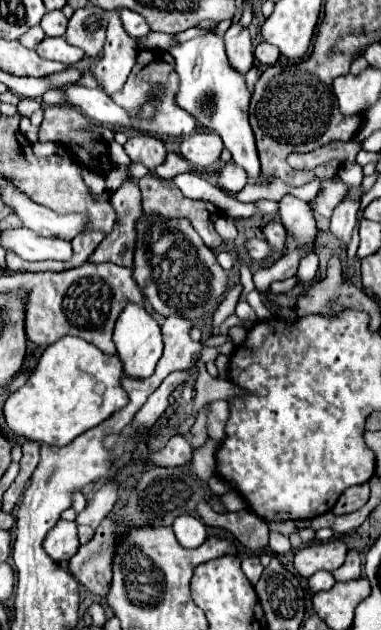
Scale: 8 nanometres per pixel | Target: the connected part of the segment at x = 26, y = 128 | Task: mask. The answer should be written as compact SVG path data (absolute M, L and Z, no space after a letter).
M20 117L20 132L24 134L26 139L32 144L38 142L39 128L31 124L28 117Z

